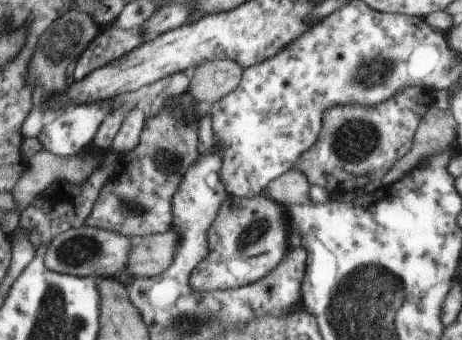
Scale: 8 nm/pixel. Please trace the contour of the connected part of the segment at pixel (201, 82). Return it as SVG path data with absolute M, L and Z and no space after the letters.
M228 59L204 61L194 68L187 92L201 106L210 106L238 85L243 70Z

